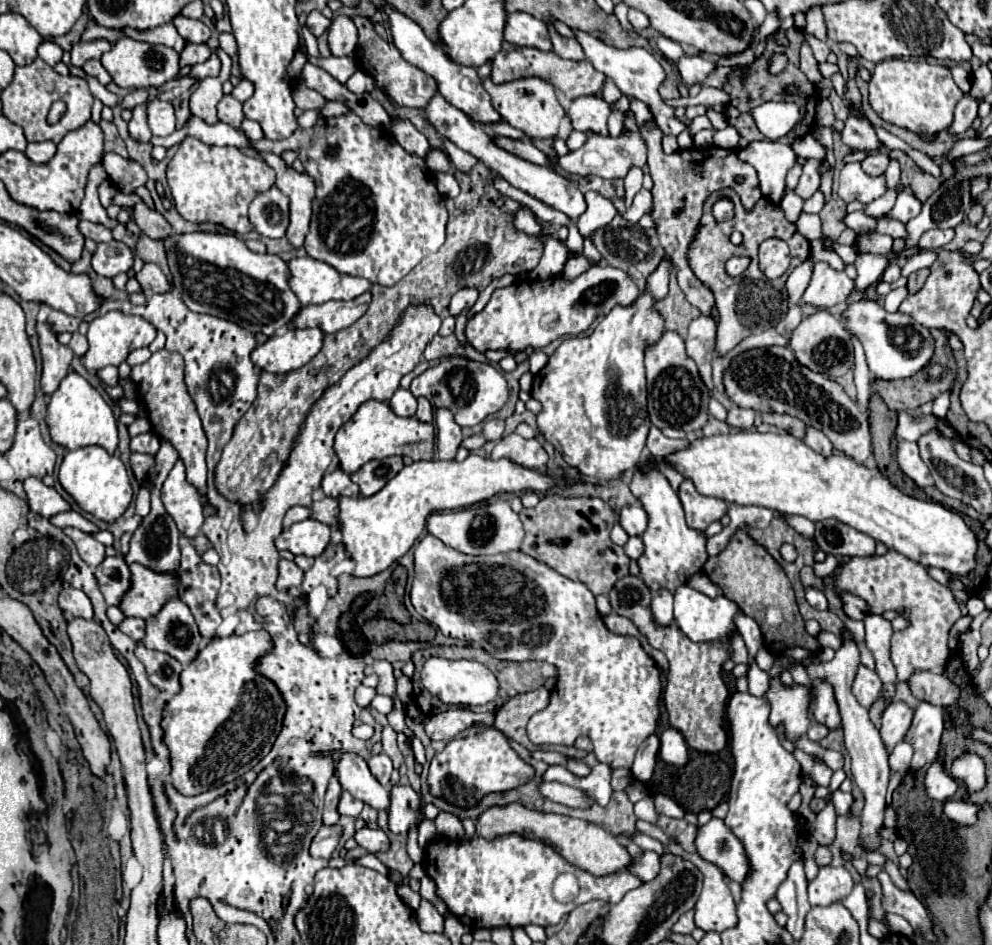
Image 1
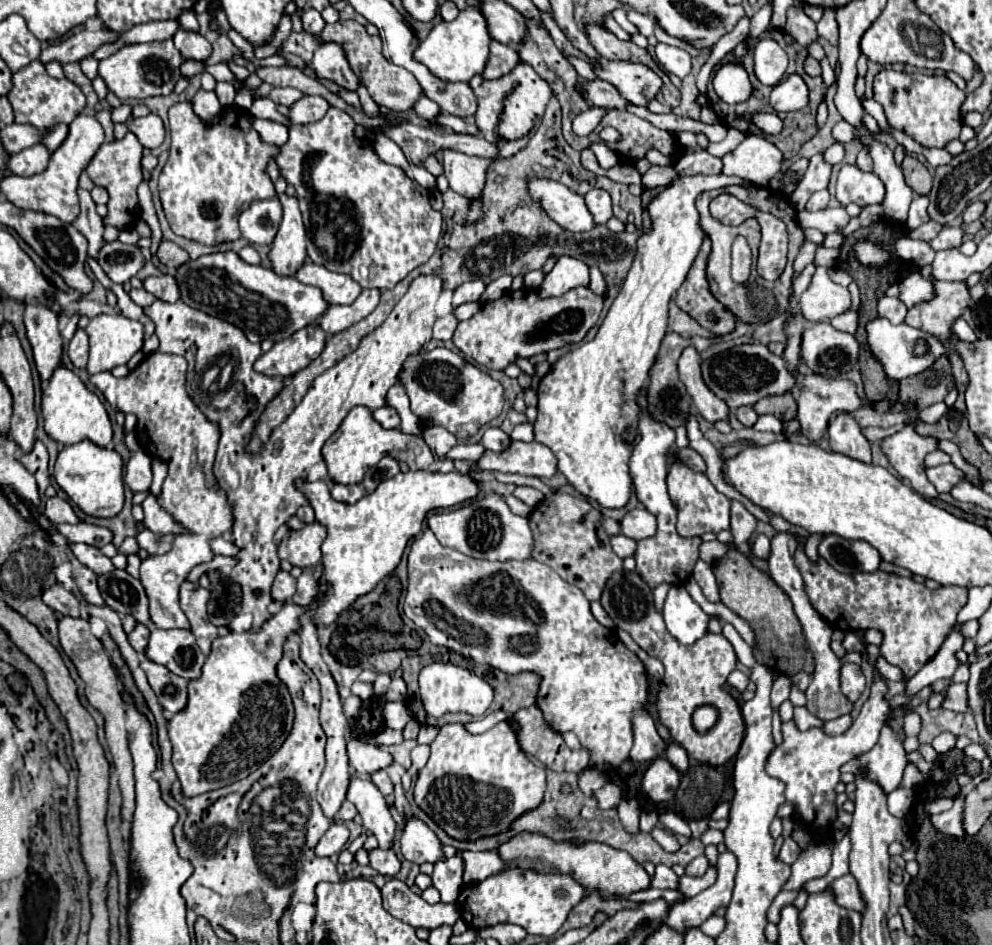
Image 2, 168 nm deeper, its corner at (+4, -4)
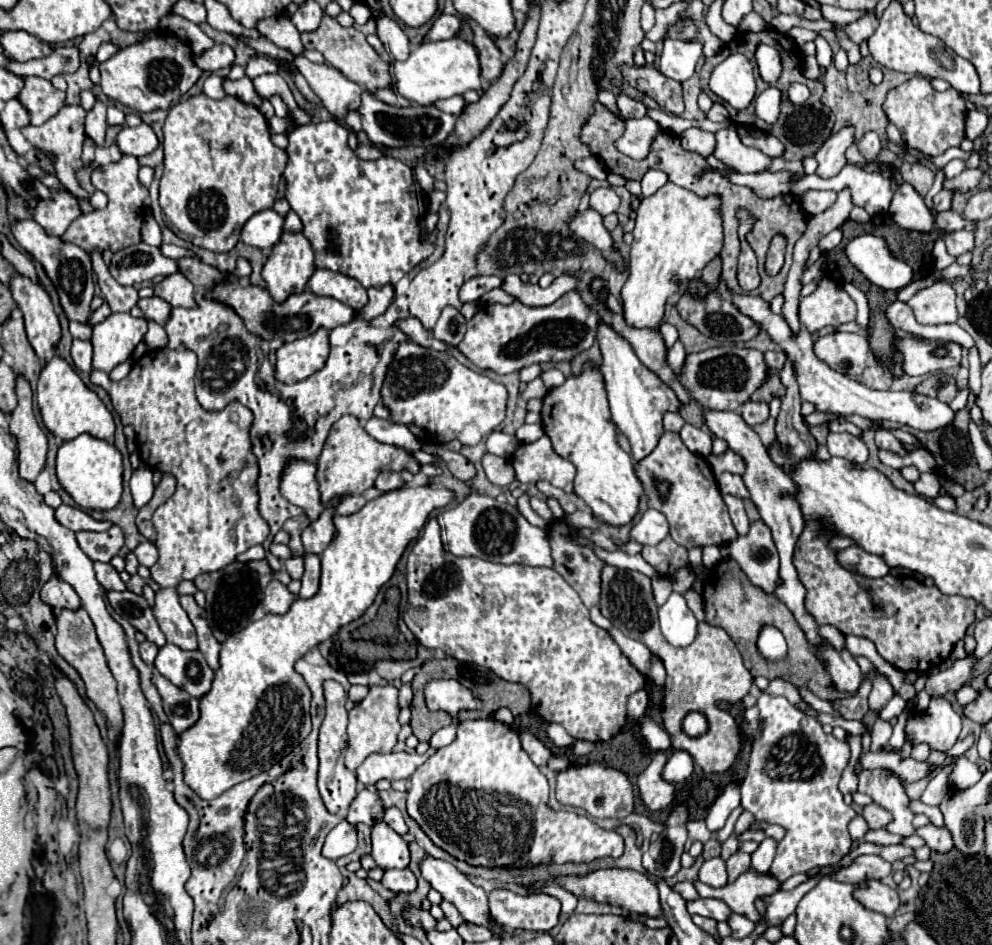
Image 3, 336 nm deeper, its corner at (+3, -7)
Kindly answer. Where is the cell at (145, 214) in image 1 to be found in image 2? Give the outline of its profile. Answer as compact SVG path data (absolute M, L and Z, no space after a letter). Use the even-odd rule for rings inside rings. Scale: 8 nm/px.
M162 239L162 243L158 245L158 251L156 251L156 257L158 257L160 263L166 265L170 271L190 259L184 249L180 249L176 243L172 243L172 241L168 241L168 239Z

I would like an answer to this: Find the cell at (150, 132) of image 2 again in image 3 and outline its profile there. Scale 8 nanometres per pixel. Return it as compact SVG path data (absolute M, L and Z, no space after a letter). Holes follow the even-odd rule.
M139 124L135 128L123 126L123 130L115 138L115 144L121 150L121 154L131 154L135 158L151 154L159 146L157 136L147 124Z

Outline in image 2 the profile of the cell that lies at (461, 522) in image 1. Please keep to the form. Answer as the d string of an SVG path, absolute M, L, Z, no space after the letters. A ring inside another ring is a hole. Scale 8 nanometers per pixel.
M490 493L484 499L474 499L472 503L452 511L434 513L428 517L428 527L444 547L456 549L474 559L486 561L528 559L532 551L532 531L528 527L528 519L514 515L504 503L504 499L496 493Z

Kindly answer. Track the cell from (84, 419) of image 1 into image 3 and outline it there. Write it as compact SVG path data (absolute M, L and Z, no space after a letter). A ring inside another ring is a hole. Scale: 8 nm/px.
M51 356L45 368L41 370L37 382L37 406L41 410L45 428L59 436L61 440L73 440L83 432L101 440L109 440L115 432L111 412L105 408L101 398L83 384L79 374L61 356Z

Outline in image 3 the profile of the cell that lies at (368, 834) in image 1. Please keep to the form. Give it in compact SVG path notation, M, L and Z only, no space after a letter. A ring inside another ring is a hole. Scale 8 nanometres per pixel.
M405 868L405 870L385 870L383 876L383 886L389 888L393 894L411 894L417 890L417 878L415 874Z

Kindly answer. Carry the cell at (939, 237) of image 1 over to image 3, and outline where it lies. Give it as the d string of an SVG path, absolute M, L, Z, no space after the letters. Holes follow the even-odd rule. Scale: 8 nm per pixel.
M959 230L945 236L945 246L951 256L961 256L965 252L973 252L973 234Z

